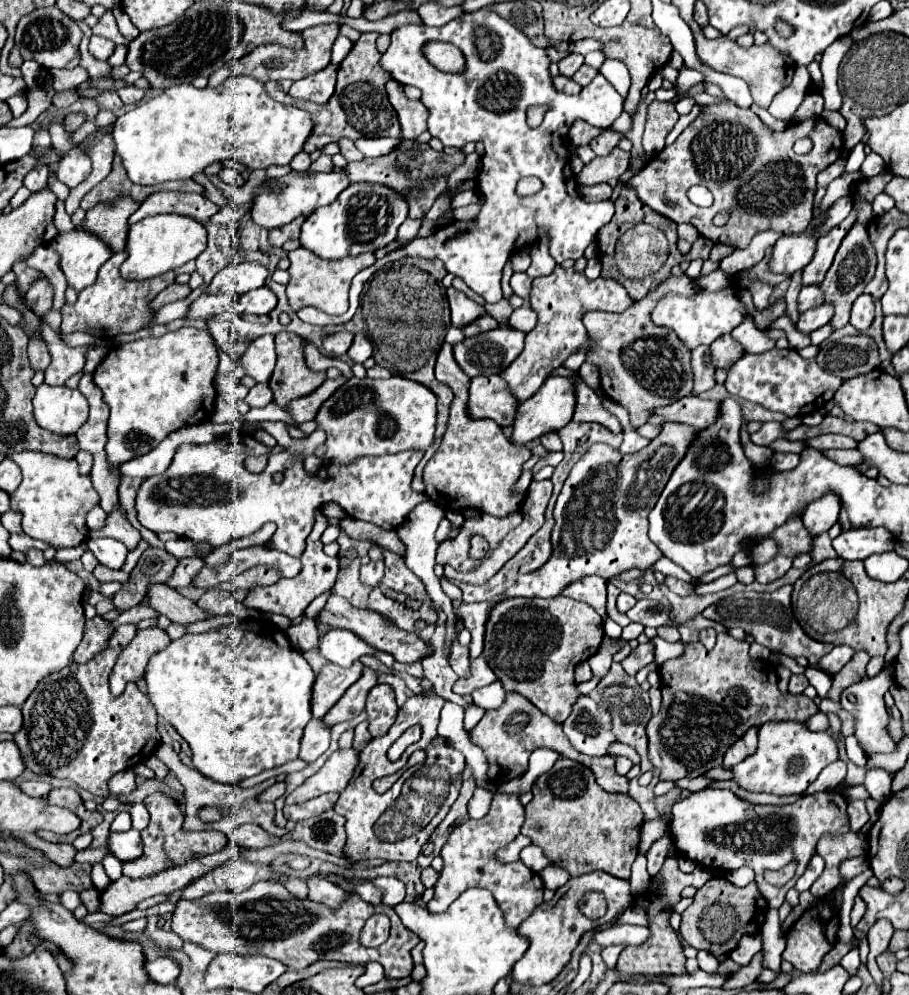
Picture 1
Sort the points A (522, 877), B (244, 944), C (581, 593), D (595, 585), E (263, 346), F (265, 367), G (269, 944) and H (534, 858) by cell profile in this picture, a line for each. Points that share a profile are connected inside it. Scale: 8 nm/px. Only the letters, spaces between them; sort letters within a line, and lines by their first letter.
A
B G
C D
E F
H

